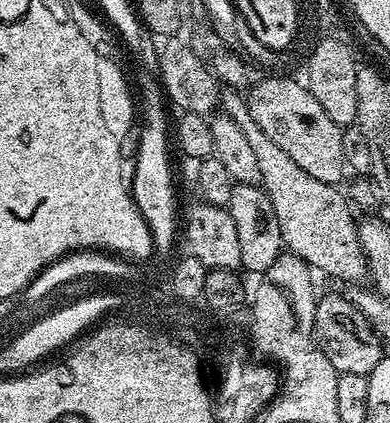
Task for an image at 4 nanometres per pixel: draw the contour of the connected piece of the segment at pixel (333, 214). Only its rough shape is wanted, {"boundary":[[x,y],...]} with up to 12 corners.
{"boundary":[[256,127],[283,246],[319,274],[365,282],[358,221],[341,188],[312,179]]}

